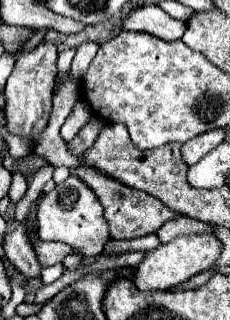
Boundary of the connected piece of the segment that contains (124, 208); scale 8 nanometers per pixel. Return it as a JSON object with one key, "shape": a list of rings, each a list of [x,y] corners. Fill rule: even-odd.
{"shape":[[[81,166],[81,168],[75,168],[73,172],[97,194],[99,202],[105,208],[105,220],[109,222],[109,234],[115,240],[131,240],[131,238],[153,234],[165,222],[169,222],[169,220],[173,220],[173,218],[179,216],[179,212],[167,208],[161,200],[149,196],[147,192],[141,192],[141,190],[135,190],[135,188],[127,188],[127,186],[119,184],[117,180],[99,174],[93,168],[83,168]]]}

